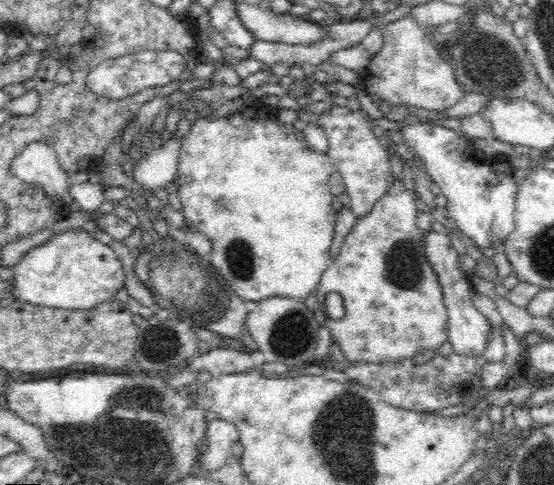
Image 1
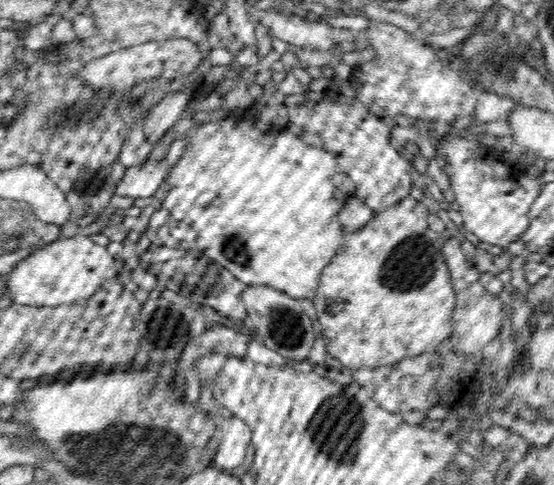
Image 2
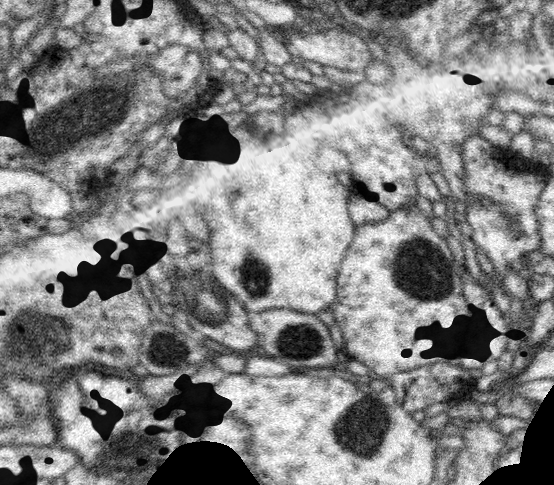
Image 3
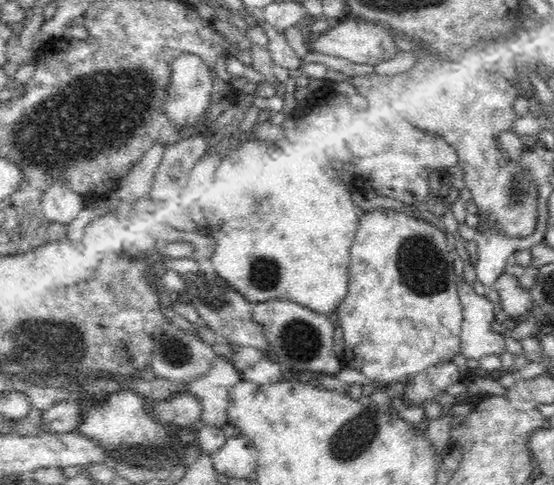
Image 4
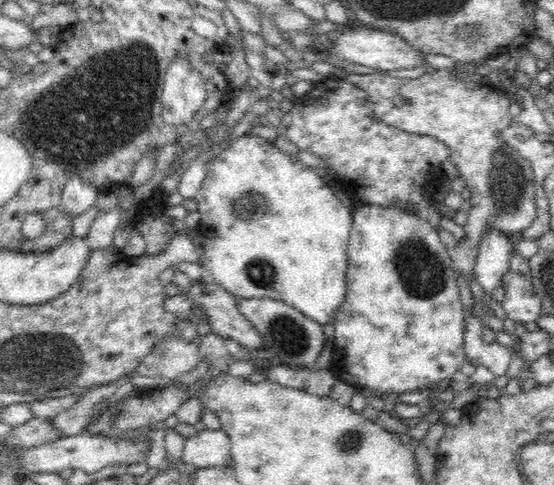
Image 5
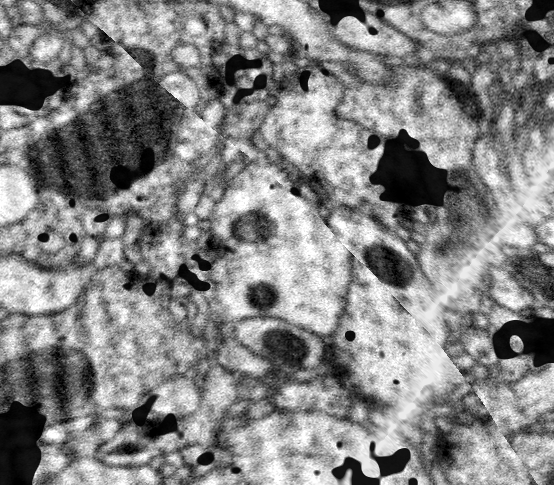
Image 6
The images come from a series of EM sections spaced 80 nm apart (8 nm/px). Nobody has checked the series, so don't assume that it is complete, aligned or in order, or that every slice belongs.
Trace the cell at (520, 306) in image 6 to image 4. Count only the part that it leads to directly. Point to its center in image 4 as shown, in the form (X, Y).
(516, 301)

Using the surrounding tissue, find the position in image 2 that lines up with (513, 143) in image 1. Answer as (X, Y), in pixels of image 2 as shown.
(522, 157)

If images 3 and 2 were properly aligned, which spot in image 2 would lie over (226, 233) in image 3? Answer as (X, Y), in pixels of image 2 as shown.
(207, 227)

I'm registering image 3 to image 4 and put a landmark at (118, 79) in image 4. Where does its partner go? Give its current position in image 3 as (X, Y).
(114, 80)

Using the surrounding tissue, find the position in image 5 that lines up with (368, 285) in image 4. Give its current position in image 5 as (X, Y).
(361, 291)

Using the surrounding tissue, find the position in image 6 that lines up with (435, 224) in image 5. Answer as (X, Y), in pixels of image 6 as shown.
(399, 232)

